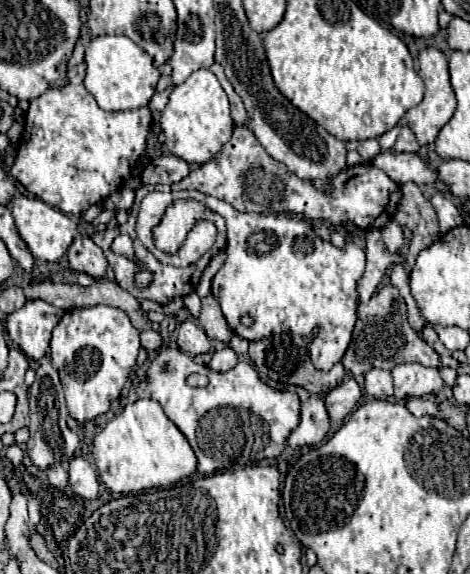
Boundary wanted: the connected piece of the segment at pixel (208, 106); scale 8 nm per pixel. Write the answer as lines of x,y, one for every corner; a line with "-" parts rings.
199,69
191,73
185,83
173,89
169,103
161,115
161,129
167,137
165,147
173,155
185,159
189,165
203,165
221,155
223,145
231,139
233,119
229,99
211,71

